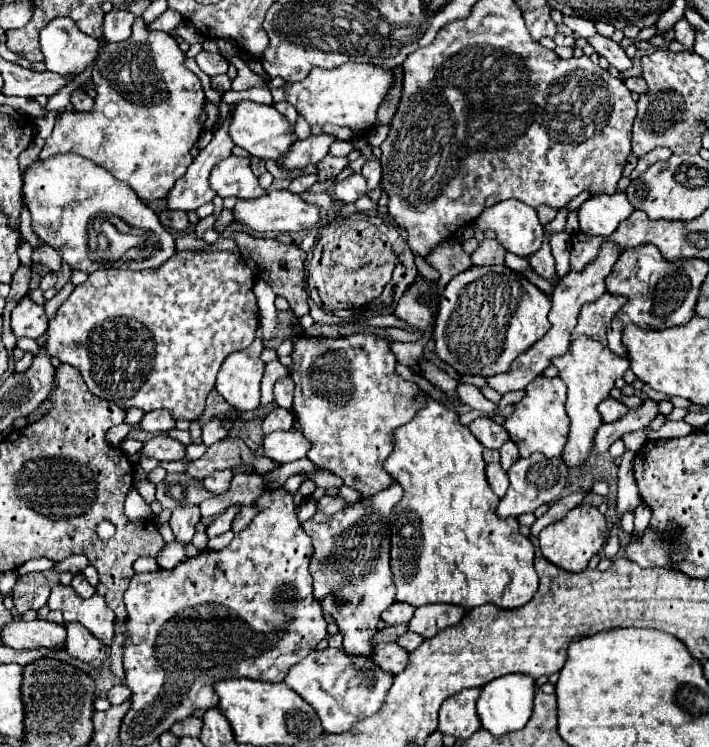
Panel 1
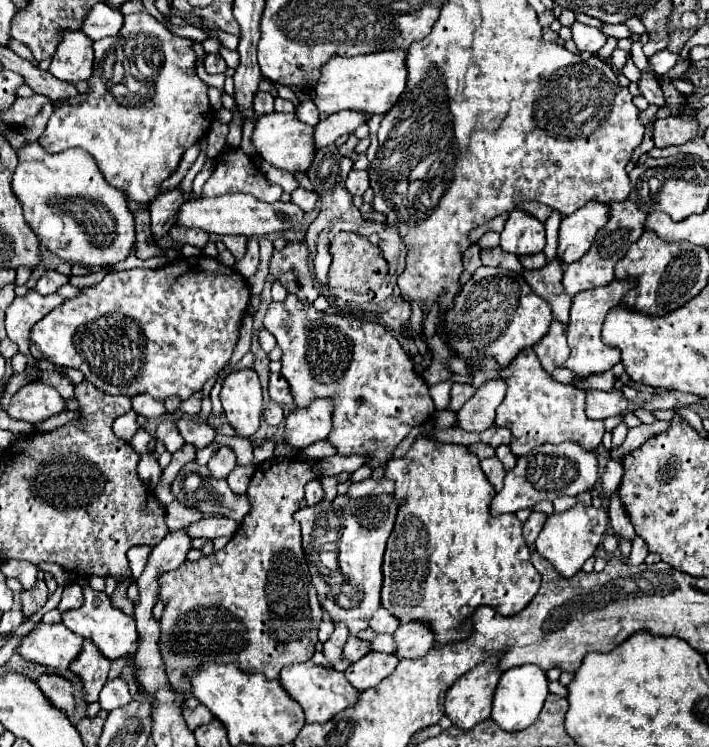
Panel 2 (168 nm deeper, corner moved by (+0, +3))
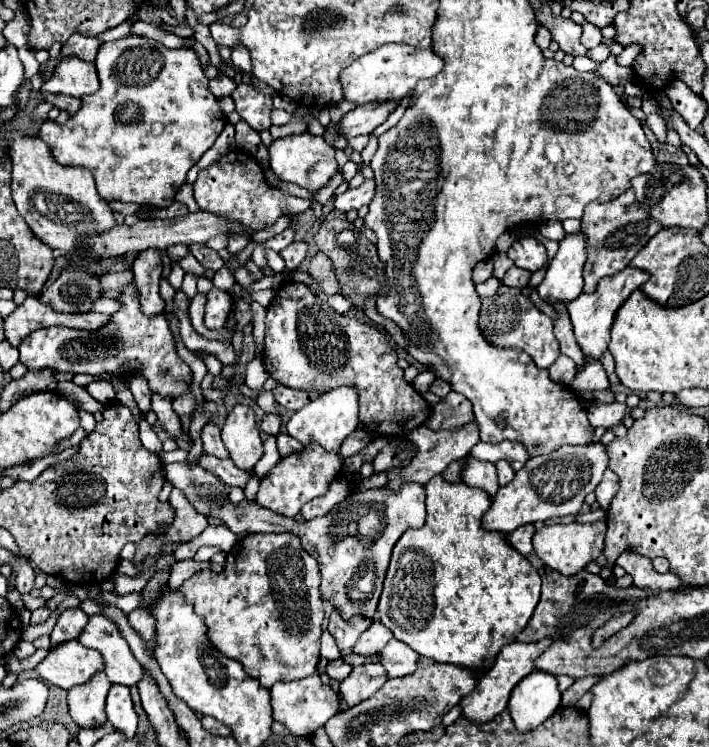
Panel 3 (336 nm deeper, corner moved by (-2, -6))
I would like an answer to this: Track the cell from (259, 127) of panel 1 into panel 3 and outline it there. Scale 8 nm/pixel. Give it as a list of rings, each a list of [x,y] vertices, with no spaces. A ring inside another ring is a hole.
[[[304,132],[302,136],[290,136],[290,140],[274,140],[270,146],[270,166],[274,174],[290,184],[298,184],[306,190],[320,190],[326,186],[338,172],[338,164],[334,158],[334,148],[326,144],[324,138]]]

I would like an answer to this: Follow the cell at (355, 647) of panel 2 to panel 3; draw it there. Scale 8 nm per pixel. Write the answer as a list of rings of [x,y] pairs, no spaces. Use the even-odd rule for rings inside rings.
[[[340,658],[328,662],[328,666],[326,666],[326,674],[328,674],[330,678],[334,678],[334,680],[344,680],[350,672],[352,672],[352,666],[344,664]]]

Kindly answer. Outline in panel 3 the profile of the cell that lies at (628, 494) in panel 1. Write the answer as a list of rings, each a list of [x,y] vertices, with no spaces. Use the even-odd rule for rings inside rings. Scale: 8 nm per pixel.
[[[624,552],[616,560],[616,564],[622,566],[632,576],[634,586],[646,590],[648,596],[654,596],[656,592],[662,592],[662,590],[676,590],[676,592],[688,590],[688,586],[684,582],[680,582],[680,578],[676,574],[672,574],[672,572],[658,574],[652,568],[652,560],[650,558],[638,556],[634,552]]]

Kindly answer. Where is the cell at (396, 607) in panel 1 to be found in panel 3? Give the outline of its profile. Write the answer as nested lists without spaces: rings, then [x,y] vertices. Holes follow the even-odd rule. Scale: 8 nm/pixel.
[[[376,620],[366,632],[360,634],[352,652],[358,656],[372,656],[372,654],[380,652],[390,638],[392,638],[392,632],[388,632],[388,628],[380,620]]]

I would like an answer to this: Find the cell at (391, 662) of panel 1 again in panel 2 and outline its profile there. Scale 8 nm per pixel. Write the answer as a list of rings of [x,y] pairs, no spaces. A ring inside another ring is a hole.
[[[370,651],[360,661],[352,663],[346,669],[346,679],[360,691],[376,687],[384,677],[388,677],[398,665],[398,657],[394,653]]]

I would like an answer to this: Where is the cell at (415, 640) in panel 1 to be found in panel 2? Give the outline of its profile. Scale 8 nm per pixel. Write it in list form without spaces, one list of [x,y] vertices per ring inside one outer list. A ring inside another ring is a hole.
[[[376,635],[370,641],[370,645],[372,645],[372,651],[382,651],[382,653],[394,653],[396,651],[392,635]]]

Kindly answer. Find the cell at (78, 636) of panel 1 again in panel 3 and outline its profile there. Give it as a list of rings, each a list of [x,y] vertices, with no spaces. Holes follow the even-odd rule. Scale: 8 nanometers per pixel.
[[[100,672],[98,676],[94,676],[94,680],[68,690],[70,716],[80,728],[100,728],[106,724],[104,704],[110,686],[112,682],[108,680],[108,676]]]

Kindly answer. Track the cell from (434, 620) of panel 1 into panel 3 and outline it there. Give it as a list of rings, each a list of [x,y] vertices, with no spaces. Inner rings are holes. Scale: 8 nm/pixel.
[[[392,638],[380,652],[380,664],[384,666],[388,678],[408,676],[418,668],[418,654],[410,646]]]

